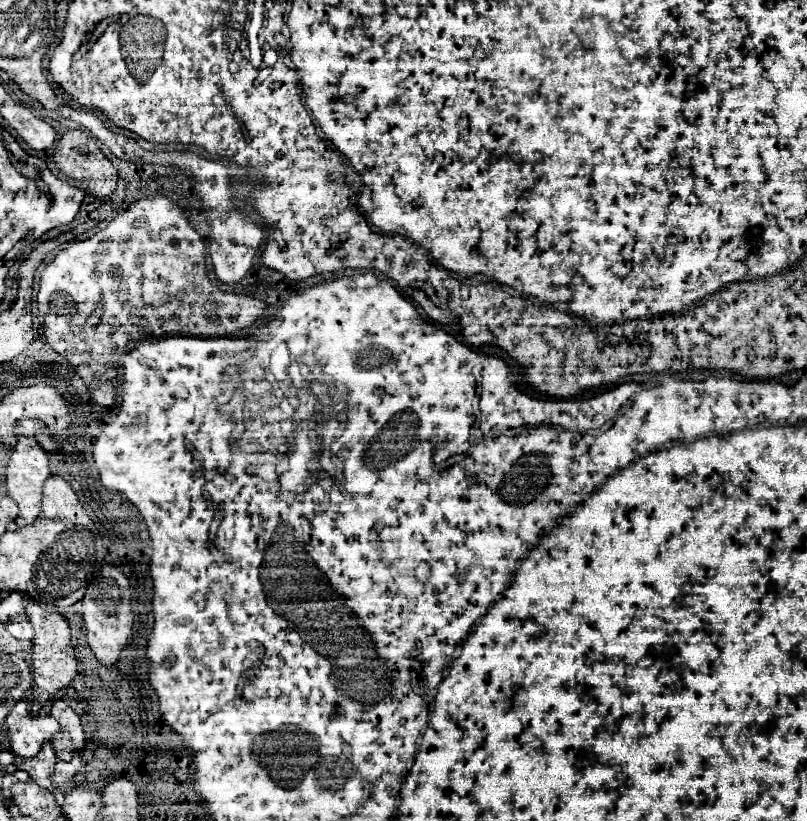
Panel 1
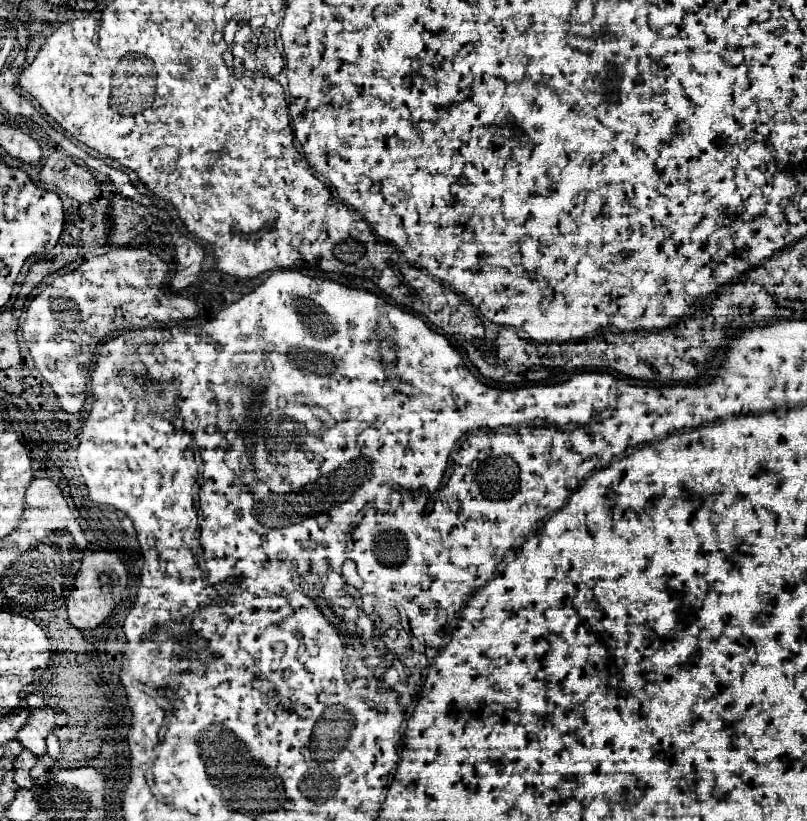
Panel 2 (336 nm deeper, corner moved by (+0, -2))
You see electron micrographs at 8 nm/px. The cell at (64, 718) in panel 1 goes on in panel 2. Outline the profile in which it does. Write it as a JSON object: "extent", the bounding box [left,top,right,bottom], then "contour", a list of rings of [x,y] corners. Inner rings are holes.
{"extent":[16,695,54,755],"contour":[[[26,695],[28,701],[28,723],[18,731],[16,739],[30,749],[34,755],[44,755],[46,753],[46,735],[54,731],[54,711],[44,703],[44,699],[36,695]]]}

